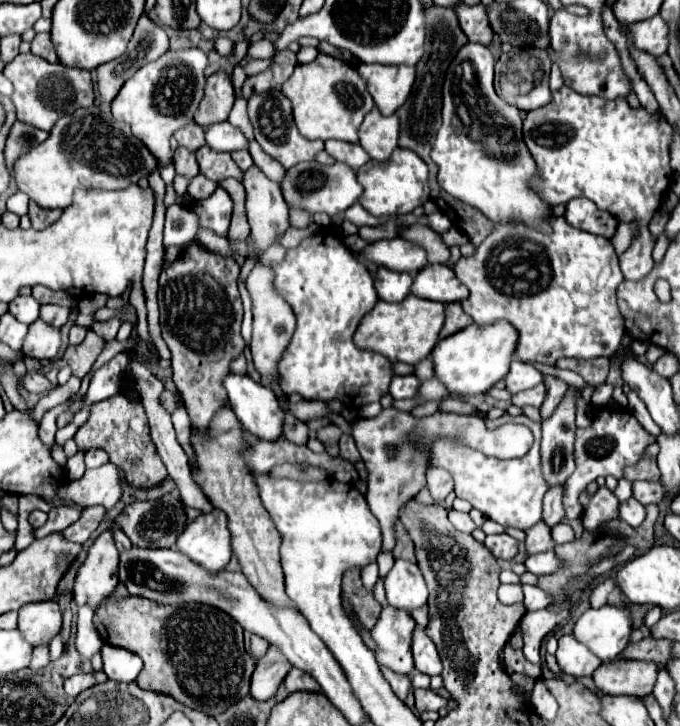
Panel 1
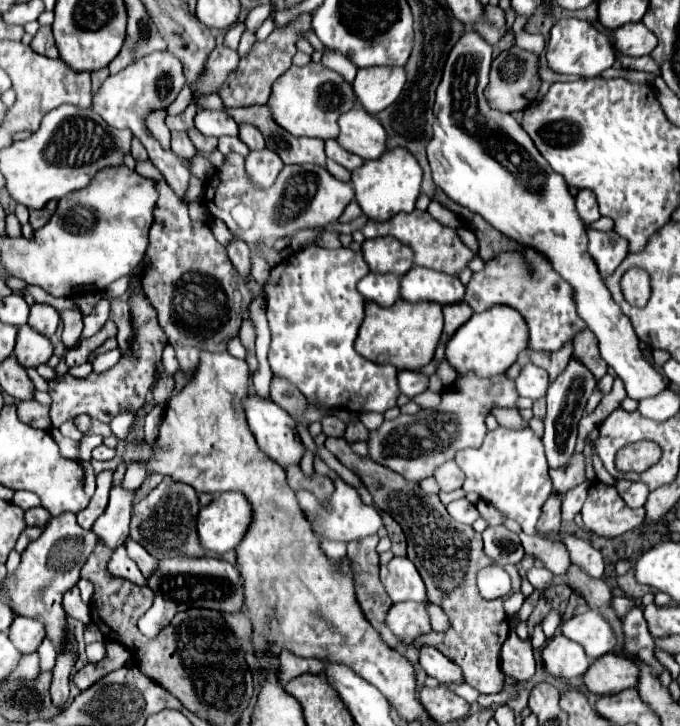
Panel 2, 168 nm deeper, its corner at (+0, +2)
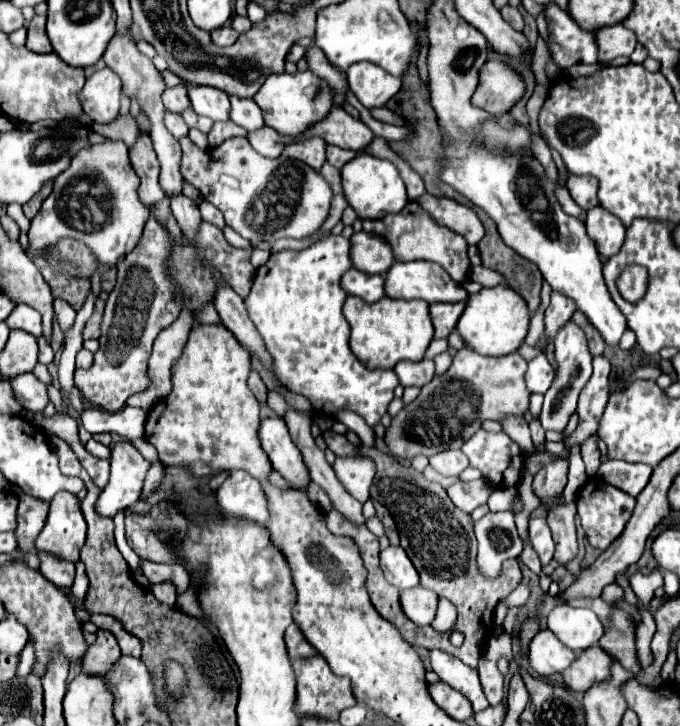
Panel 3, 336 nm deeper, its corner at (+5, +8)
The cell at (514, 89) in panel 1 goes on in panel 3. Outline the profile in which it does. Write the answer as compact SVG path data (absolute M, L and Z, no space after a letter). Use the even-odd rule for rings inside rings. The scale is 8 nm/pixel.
M487 60L479 72L473 104L485 112L509 112L525 94L523 78L503 60Z

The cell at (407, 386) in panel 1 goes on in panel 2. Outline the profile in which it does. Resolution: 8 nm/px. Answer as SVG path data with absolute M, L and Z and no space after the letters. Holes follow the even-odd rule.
M400 370L398 384L400 384L402 394L406 394L408 398L414 398L416 394L420 394L428 388L428 376L422 372L416 372L416 370Z

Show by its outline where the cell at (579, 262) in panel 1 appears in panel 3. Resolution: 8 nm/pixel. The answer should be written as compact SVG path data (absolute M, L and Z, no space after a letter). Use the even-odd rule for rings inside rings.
M595 206L587 212L585 226L587 236L595 242L599 254L605 260L621 250L625 240L625 226L621 224L621 220L617 220L617 216L605 212L601 206Z

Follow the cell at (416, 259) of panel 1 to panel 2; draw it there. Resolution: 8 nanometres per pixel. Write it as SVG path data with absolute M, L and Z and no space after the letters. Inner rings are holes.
M392 236L364 240L362 254L370 272L380 272L380 274L390 272L404 276L414 266L412 250Z

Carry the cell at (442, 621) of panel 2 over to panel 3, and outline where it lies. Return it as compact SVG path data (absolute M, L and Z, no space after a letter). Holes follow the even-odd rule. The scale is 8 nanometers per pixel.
M439 598L439 606L437 606L437 614L435 614L435 620L431 622L431 626L439 632L447 632L453 628L457 620L457 612L455 612L455 606L445 600L445 598Z

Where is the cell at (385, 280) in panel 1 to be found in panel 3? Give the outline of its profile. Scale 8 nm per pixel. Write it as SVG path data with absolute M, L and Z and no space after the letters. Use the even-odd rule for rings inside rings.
M355 268L345 272L345 276L341 278L343 290L351 296L363 298L365 302L381 300L385 296L383 284L385 284L385 280L381 274L365 274L365 272L359 272Z

